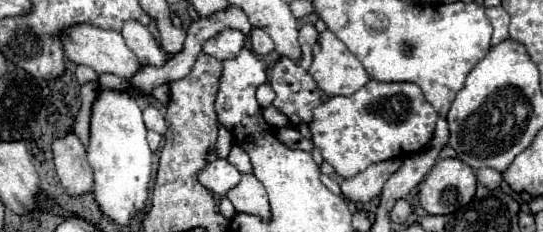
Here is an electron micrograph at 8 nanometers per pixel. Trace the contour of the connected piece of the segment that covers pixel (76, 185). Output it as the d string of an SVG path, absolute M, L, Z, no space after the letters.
M69 133L53 143L53 159L59 181L71 197L91 193L93 171L87 163L85 147L75 133Z

